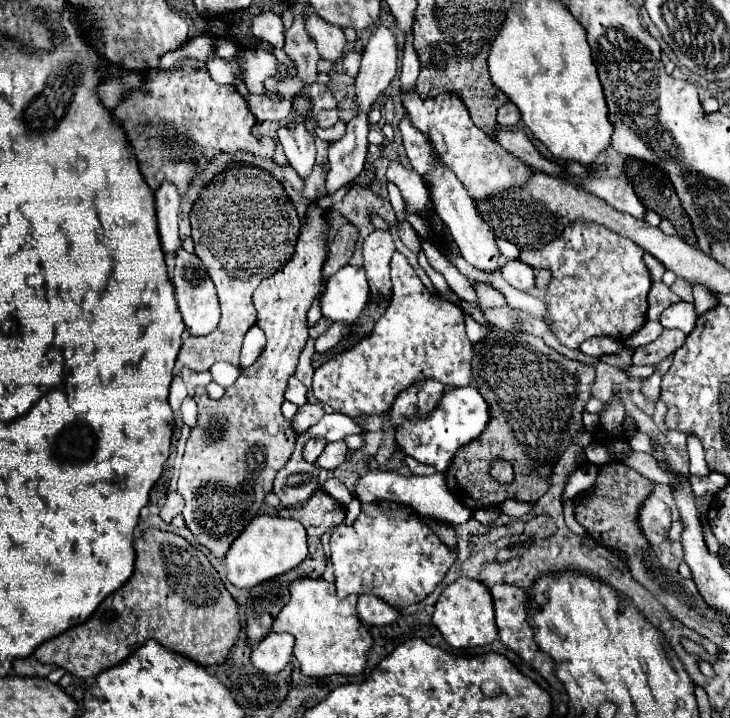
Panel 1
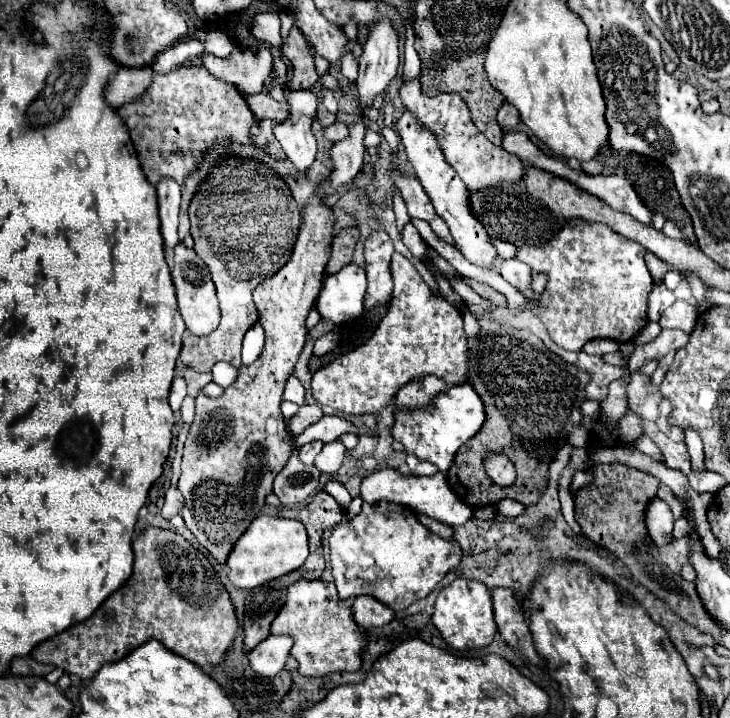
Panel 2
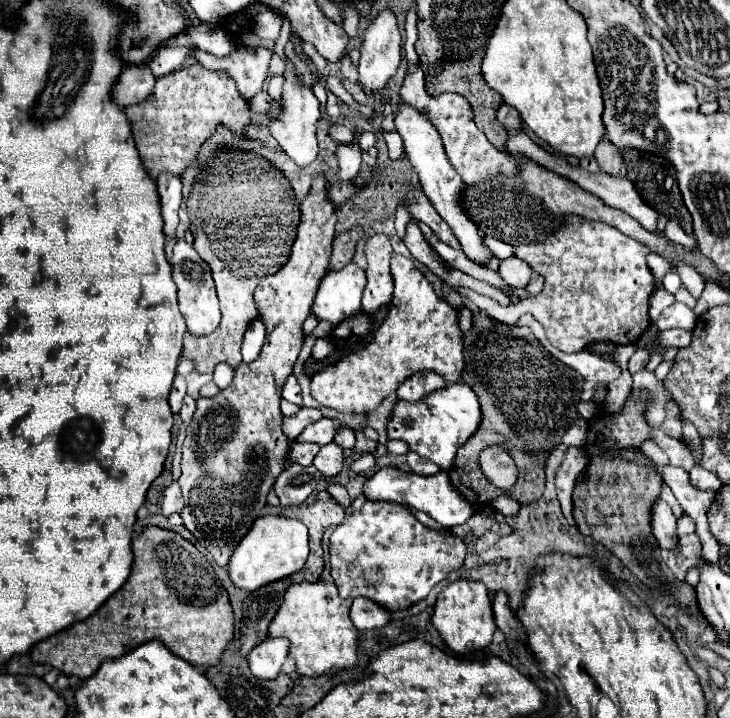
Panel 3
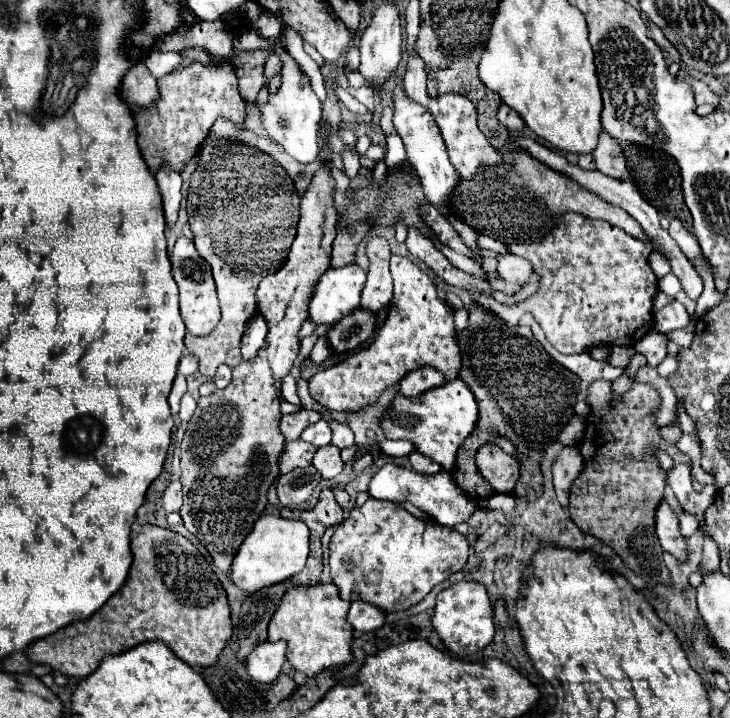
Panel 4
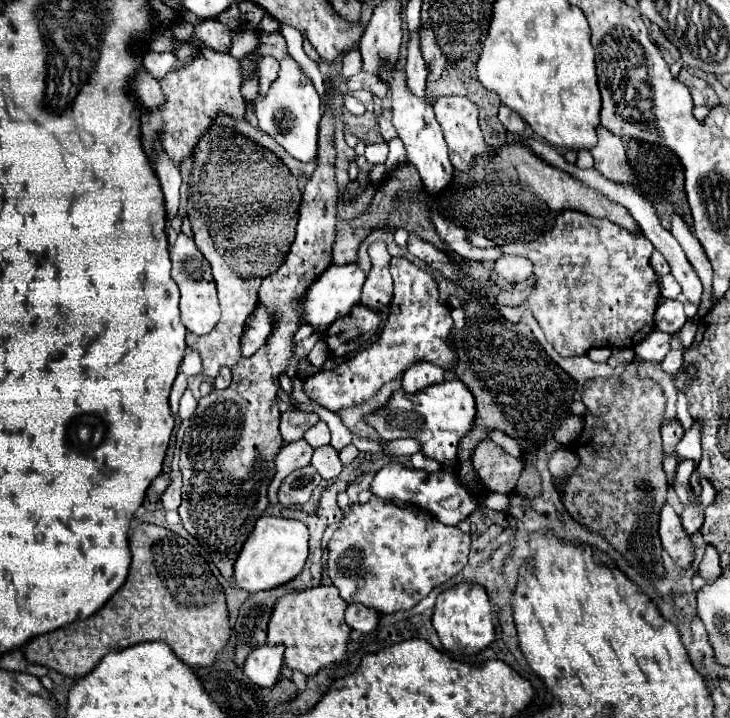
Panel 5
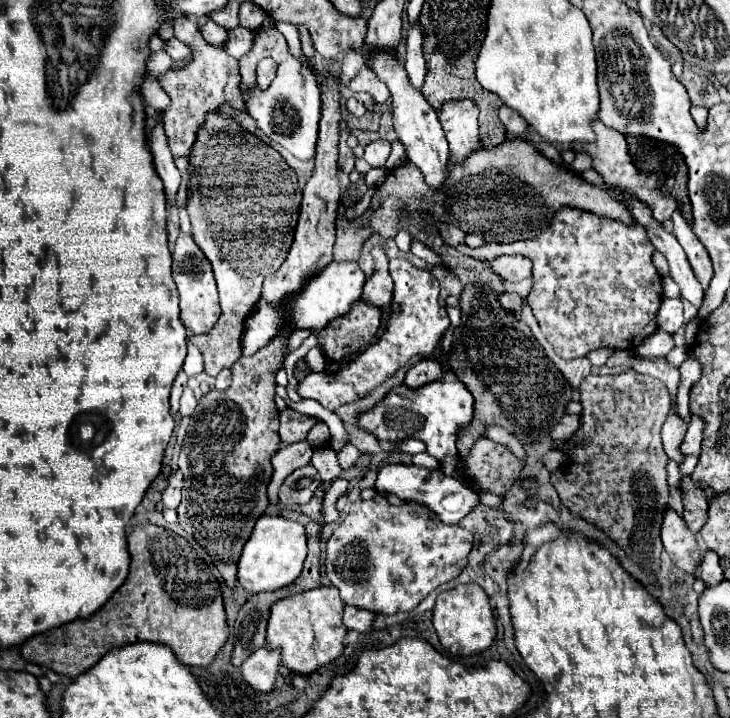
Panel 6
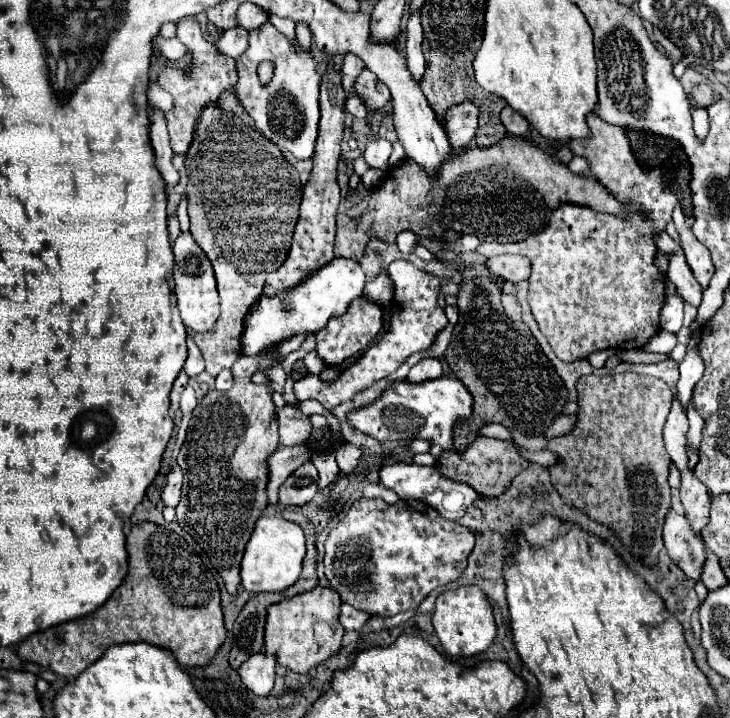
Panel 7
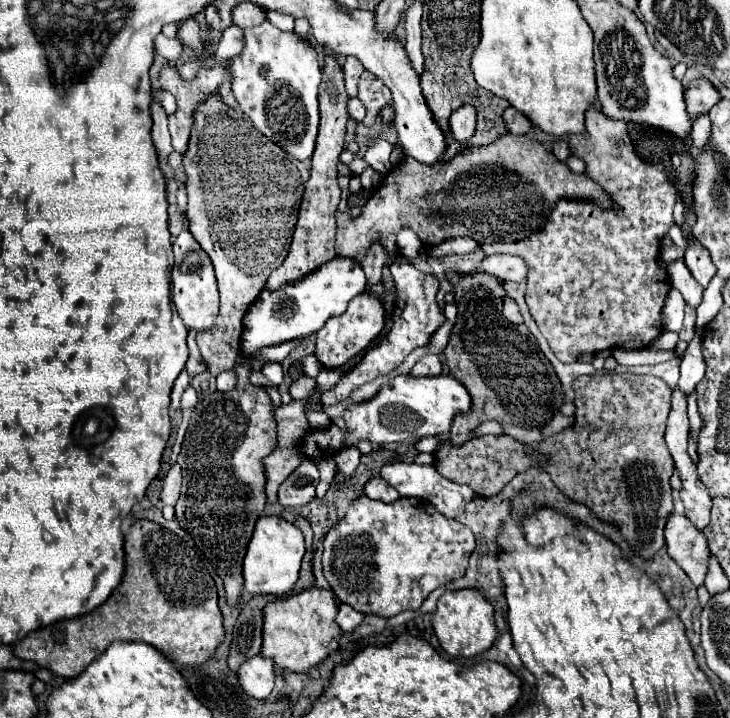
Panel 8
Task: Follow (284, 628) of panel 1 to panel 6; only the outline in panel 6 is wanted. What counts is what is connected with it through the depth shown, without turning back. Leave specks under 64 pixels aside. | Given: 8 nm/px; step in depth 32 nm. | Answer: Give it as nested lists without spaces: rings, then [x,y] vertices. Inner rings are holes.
[[[318,586],[316,590],[308,590],[302,594],[292,594],[286,596],[282,600],[278,600],[276,604],[272,604],[270,608],[270,618],[268,618],[268,630],[266,630],[266,648],[268,650],[280,650],[280,662],[282,666],[286,666],[292,672],[298,674],[312,674],[314,670],[318,670],[320,666],[332,662],[334,658],[338,658],[344,650],[344,636],[346,636],[346,628],[340,620],[344,610],[344,602],[338,596],[338,590],[334,586]]]

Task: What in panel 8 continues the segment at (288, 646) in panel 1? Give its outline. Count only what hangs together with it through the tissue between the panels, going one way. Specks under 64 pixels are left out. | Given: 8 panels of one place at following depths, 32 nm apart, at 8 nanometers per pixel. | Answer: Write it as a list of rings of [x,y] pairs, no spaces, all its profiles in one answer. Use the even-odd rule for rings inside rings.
[[[254,656],[238,670],[238,682],[246,696],[254,700],[266,700],[274,688],[274,664],[262,656]]]

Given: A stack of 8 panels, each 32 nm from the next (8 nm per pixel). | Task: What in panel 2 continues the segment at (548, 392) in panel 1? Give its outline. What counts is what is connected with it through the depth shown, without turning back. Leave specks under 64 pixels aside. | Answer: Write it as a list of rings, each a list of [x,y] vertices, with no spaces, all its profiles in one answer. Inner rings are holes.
[[[482,318],[478,320],[480,324],[480,336],[468,338],[468,382],[476,388],[476,394],[484,402],[484,412],[486,420],[480,432],[468,440],[454,458],[452,468],[448,470],[448,484],[452,490],[472,508],[488,506],[494,504],[502,498],[514,498],[522,502],[524,506],[538,502],[542,496],[546,482],[548,482],[548,464],[554,456],[554,452],[564,446],[564,436],[574,428],[582,424],[582,414],[580,414],[580,404],[584,402],[584,386],[588,384],[590,376],[586,372],[580,372],[572,364],[560,360],[556,354],[552,354],[540,338],[536,338],[530,330],[520,330],[516,334],[506,332],[500,324],[496,322],[484,322]],[[486,452],[504,452],[514,464],[518,478],[512,486],[500,488],[488,480],[482,458]]]

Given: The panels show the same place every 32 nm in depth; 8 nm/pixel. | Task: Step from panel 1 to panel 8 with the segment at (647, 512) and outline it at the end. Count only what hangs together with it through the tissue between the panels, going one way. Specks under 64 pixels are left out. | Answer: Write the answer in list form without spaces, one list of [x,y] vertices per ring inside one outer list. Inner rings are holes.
[[[672,514],[668,516],[664,536],[668,554],[690,576],[696,588],[702,586],[710,562],[710,550],[704,532],[698,530],[686,516]]]

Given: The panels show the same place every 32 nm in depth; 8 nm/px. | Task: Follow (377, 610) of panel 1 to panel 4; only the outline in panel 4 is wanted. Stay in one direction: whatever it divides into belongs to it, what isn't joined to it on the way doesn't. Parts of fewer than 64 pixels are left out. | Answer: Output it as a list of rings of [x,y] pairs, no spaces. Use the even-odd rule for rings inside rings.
[[[352,602],[350,610],[348,610],[348,622],[358,632],[372,632],[372,630],[376,630],[376,628],[380,628],[384,624],[384,614],[376,612],[368,604]]]

